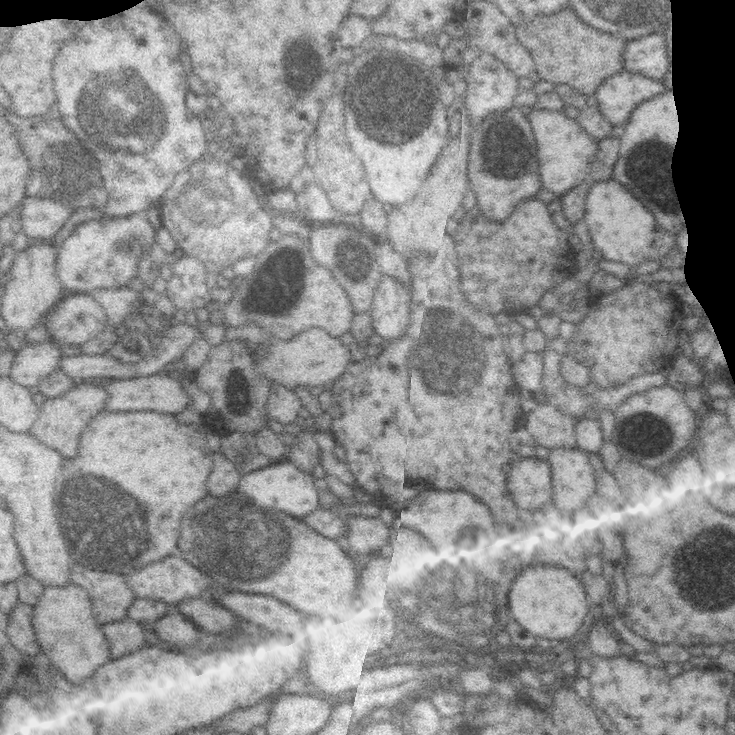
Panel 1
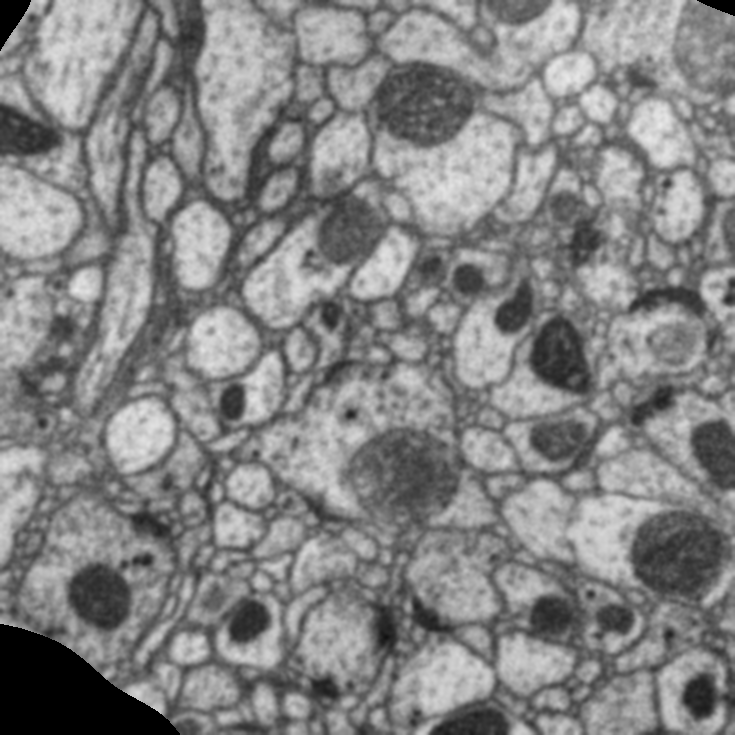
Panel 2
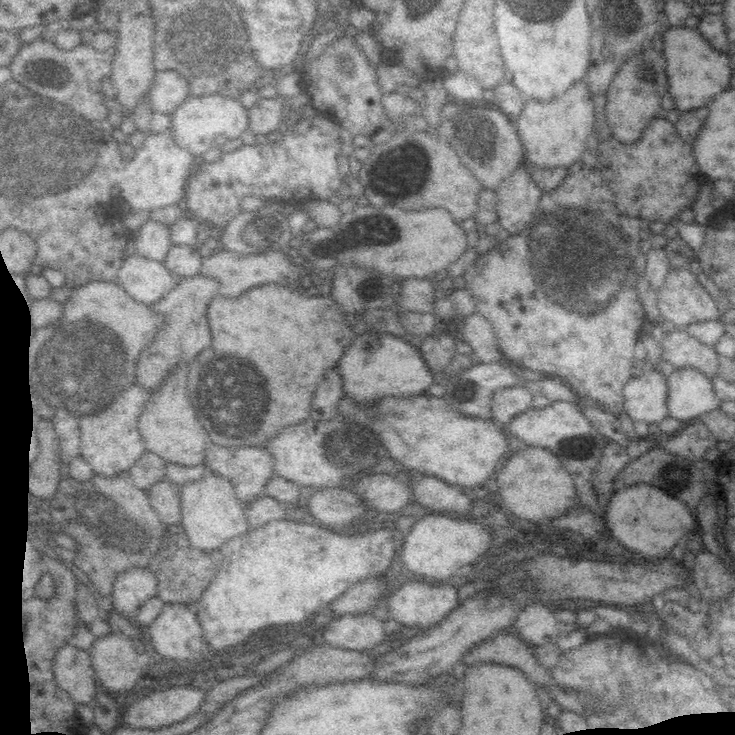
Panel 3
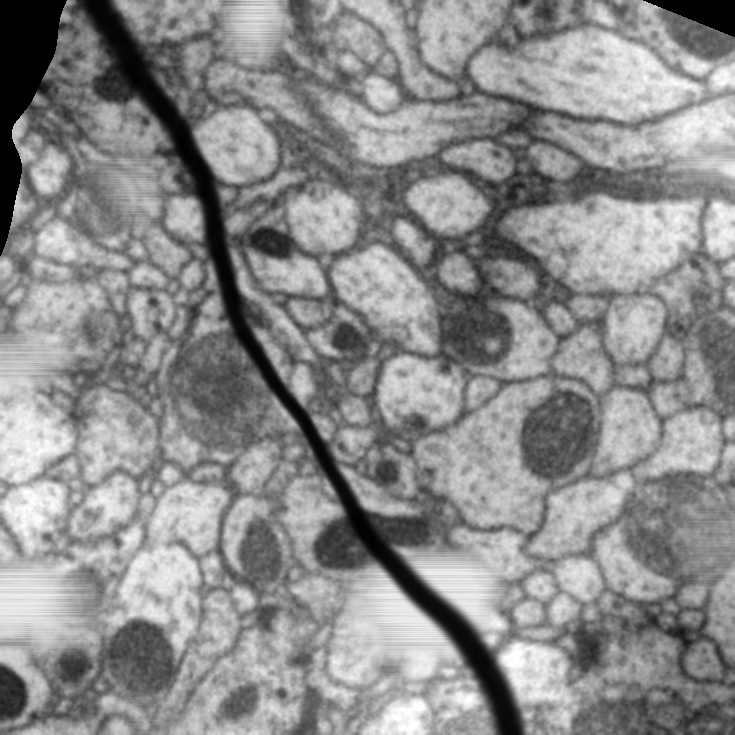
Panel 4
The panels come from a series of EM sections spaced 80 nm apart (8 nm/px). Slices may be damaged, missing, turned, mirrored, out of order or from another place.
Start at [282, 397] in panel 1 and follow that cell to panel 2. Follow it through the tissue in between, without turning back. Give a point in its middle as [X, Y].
[443, 317]

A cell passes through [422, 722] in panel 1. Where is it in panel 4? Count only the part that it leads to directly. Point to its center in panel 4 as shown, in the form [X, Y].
[381, 93]

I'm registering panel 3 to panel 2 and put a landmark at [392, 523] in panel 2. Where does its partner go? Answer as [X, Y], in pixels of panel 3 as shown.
[626, 249]

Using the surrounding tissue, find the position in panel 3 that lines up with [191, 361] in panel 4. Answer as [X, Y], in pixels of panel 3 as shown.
[619, 274]

